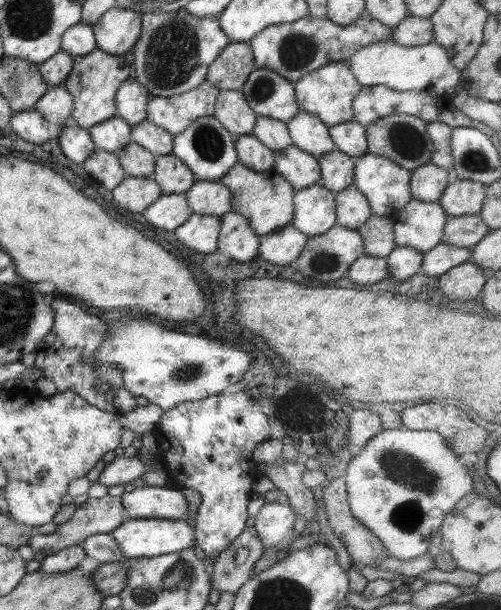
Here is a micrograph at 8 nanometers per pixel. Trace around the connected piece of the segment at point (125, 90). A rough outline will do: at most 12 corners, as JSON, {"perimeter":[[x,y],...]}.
{"perimeter":[[134,80],[115,93],[116,114],[128,125],[146,120],[151,96]]}

